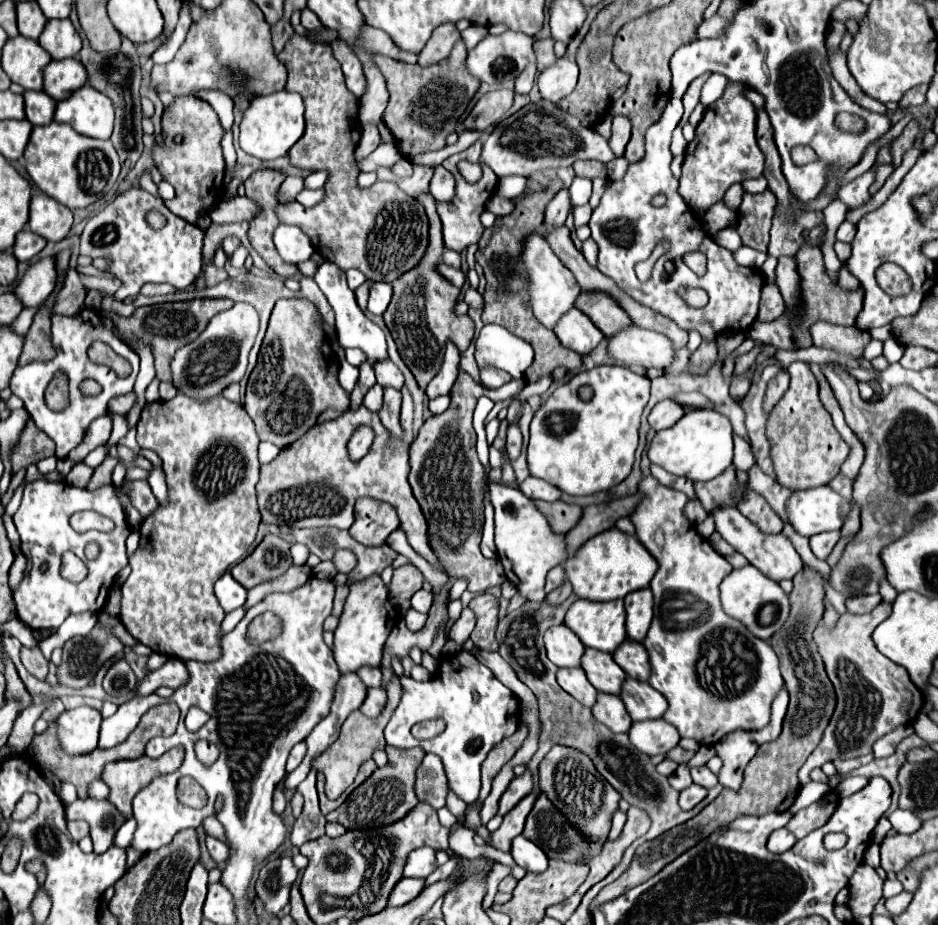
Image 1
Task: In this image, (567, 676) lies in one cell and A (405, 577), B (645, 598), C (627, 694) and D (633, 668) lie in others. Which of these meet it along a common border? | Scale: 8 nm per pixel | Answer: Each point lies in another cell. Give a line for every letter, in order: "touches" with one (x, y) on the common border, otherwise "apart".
A: apart
B: apart
C: apart
D: apart

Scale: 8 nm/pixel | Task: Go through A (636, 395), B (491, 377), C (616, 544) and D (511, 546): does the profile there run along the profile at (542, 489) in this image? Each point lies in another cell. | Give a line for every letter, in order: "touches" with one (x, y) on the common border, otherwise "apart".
A: touches (547, 482)
B: apart
C: apart
D: touches (526, 494)

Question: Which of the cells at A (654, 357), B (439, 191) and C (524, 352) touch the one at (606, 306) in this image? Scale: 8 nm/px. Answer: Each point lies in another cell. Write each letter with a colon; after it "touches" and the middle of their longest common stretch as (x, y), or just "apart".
A: touches (620, 330)
B: apart
C: apart

